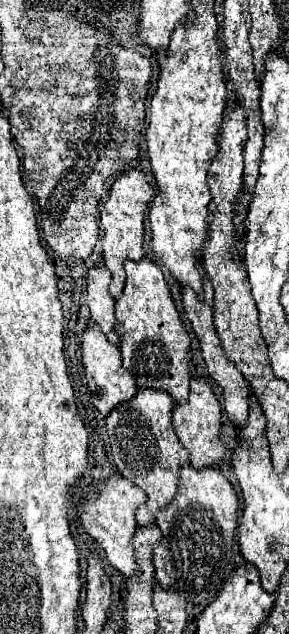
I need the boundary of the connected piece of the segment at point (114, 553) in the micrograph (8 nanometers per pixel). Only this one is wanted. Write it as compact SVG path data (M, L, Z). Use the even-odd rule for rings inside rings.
M114 475L110 479L106 479L104 483L100 483L100 491L98 495L90 497L84 501L82 505L82 525L86 529L86 533L90 533L96 543L106 551L106 557L110 561L110 565L114 569L118 569L124 577L134 577L138 567L136 567L136 557L134 557L134 547L132 547L132 539L136 533L136 511L146 503L146 495L144 491L140 491L140 487L136 487L132 481Z

